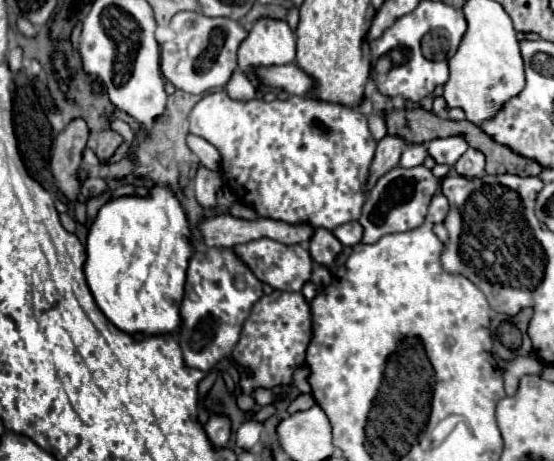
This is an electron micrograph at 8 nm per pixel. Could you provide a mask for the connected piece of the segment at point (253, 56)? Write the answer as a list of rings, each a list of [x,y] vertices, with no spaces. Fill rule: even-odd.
[[[261,17],[257,19],[243,43],[239,45],[239,67],[247,73],[253,85],[259,85],[259,79],[253,75],[253,69],[259,65],[287,65],[295,61],[295,33],[287,21]]]

